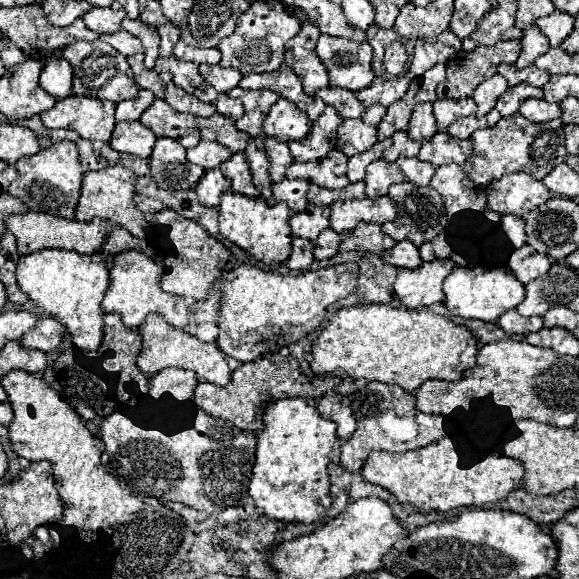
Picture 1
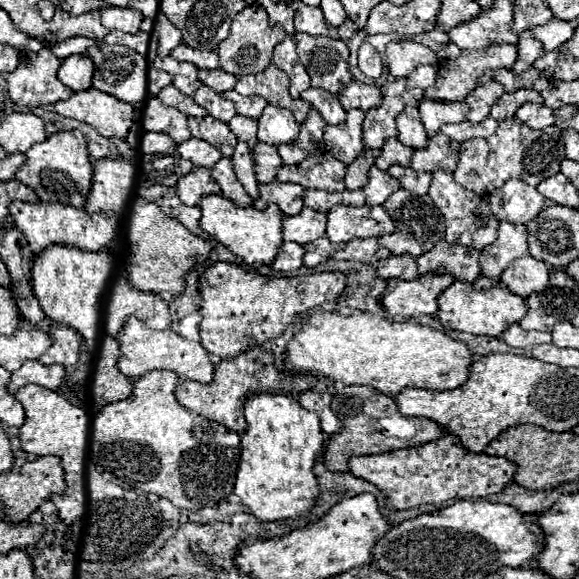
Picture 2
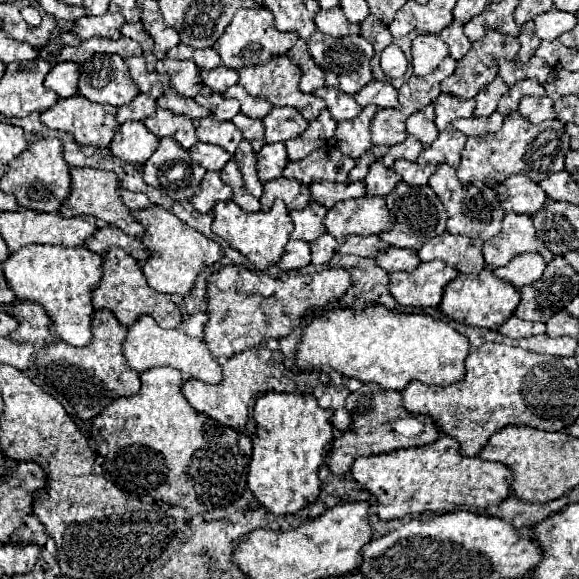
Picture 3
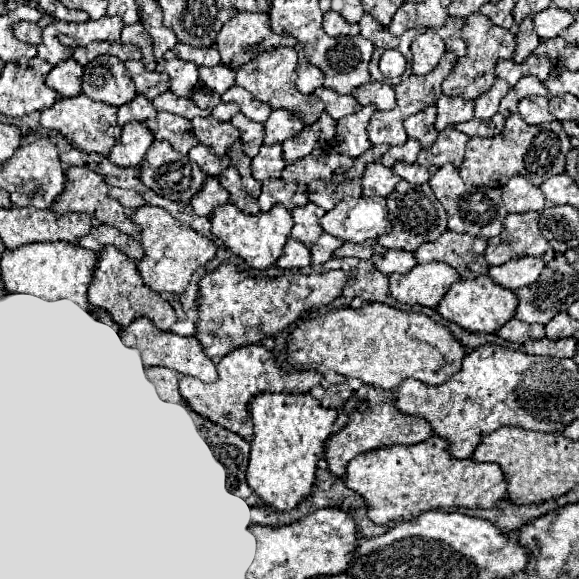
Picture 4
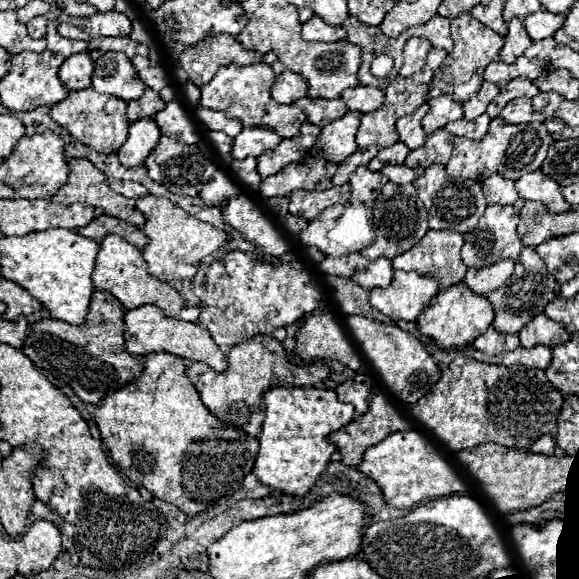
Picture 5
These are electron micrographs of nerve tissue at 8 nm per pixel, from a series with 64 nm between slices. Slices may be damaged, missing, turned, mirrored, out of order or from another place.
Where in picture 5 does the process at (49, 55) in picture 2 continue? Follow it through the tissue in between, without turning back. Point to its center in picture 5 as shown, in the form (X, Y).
(32, 83)

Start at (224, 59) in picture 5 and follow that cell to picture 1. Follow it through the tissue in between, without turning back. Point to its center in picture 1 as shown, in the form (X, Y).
(258, 45)

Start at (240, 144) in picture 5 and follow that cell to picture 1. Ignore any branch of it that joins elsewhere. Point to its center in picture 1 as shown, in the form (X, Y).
(286, 122)

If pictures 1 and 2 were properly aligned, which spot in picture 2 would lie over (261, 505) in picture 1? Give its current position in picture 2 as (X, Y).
(248, 507)

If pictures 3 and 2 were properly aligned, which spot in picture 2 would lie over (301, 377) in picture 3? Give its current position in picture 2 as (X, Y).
(283, 376)

